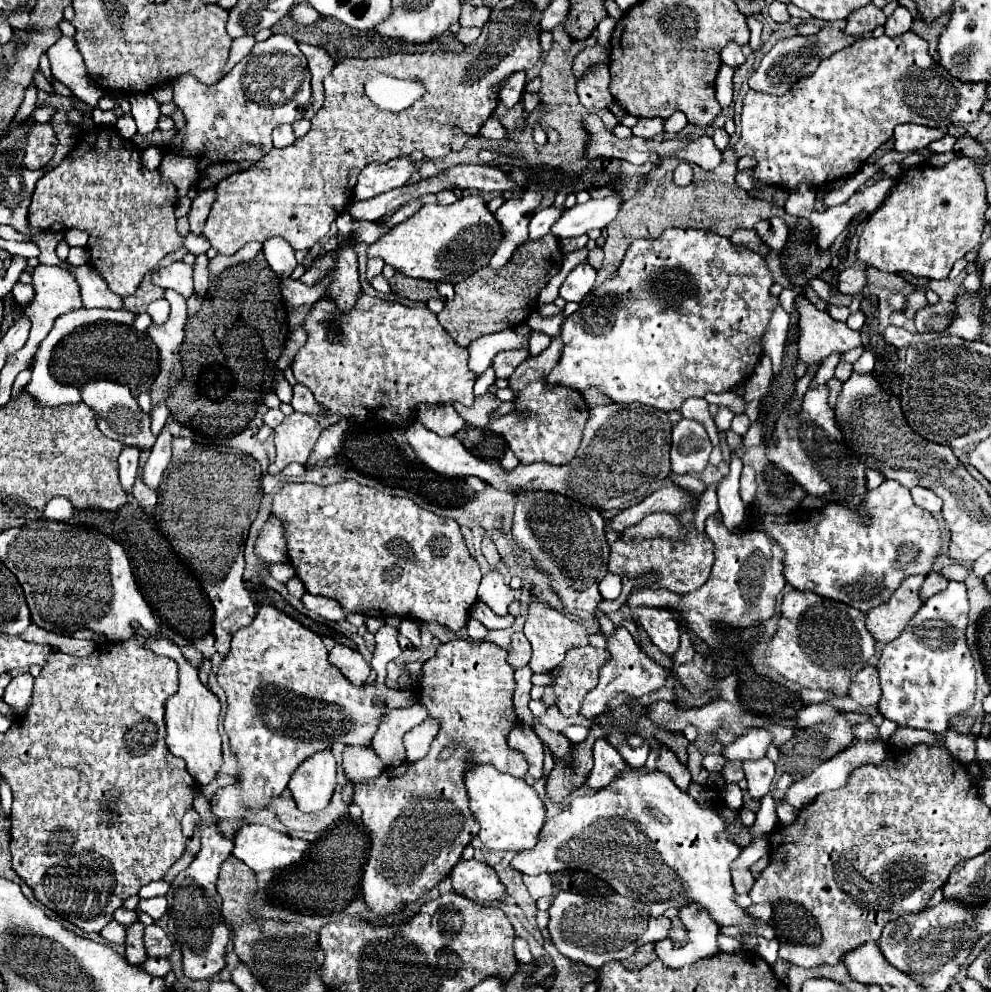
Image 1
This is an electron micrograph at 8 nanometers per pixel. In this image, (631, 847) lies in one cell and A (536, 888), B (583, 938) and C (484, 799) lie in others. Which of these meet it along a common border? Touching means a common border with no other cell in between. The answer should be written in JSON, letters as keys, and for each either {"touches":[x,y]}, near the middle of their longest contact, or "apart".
{"A":{"touches":[537,875]},"B":{"touches":[639,901]},"C":{"touches":[537,840]}}

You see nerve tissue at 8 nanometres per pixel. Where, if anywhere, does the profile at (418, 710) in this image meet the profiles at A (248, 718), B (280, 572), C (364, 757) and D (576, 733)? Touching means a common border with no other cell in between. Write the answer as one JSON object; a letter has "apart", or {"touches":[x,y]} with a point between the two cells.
{"A":{"touches":[386,714]},"B":"apart","C":{"touches":[378,756]},"D":"apart"}

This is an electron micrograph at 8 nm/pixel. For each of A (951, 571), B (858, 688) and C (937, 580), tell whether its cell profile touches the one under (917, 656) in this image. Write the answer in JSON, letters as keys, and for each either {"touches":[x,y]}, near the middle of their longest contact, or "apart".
{"A":{"touches":[956,580]},"B":{"touches":[878,685]},"C":{"touches":[937,592]}}

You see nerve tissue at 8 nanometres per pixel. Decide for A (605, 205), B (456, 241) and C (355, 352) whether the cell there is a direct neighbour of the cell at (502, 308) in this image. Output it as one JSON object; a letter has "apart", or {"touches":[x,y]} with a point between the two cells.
{"A":{"touches":[555,235]},"B":{"touches":[471,274]},"C":{"touches":[449,333]}}

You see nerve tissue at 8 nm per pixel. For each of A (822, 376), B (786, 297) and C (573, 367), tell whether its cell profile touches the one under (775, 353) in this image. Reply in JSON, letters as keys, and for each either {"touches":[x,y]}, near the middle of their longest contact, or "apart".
{"A":"apart","B":{"touches":[785,310]},"C":{"touches":[766,329]}}

